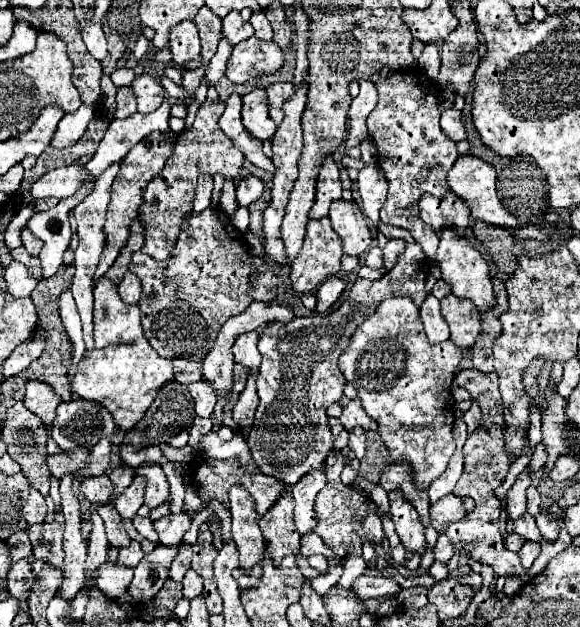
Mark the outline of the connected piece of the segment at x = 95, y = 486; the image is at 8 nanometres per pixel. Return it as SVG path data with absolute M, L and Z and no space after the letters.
M106 474L96 476L96 478L84 478L82 494L90 502L104 502L106 504L110 500L110 494L112 494L112 482Z

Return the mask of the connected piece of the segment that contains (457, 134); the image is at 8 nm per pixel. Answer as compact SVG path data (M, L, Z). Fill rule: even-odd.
M450 108L450 110L442 112L440 126L442 126L442 132L454 142L460 142L460 140L466 138L466 130L464 130L464 124L462 124L462 114L456 108Z

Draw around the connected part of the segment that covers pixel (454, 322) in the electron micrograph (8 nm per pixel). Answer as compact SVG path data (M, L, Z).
M448 294L442 298L442 316L450 326L450 340L456 346L468 348L476 342L480 334L480 314L472 302Z

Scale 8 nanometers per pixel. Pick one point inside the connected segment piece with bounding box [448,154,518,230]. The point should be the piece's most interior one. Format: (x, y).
(471, 178)

